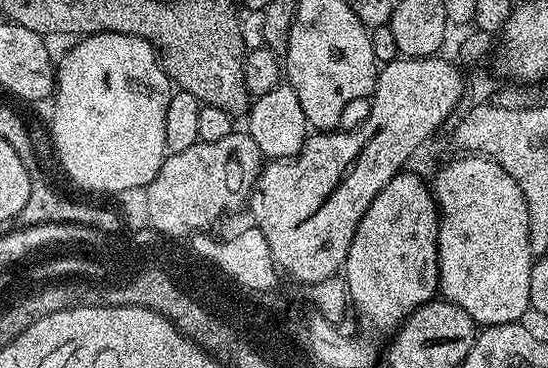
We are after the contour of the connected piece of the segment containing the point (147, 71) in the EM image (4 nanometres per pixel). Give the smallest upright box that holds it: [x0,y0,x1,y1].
[50,34,172,196]

